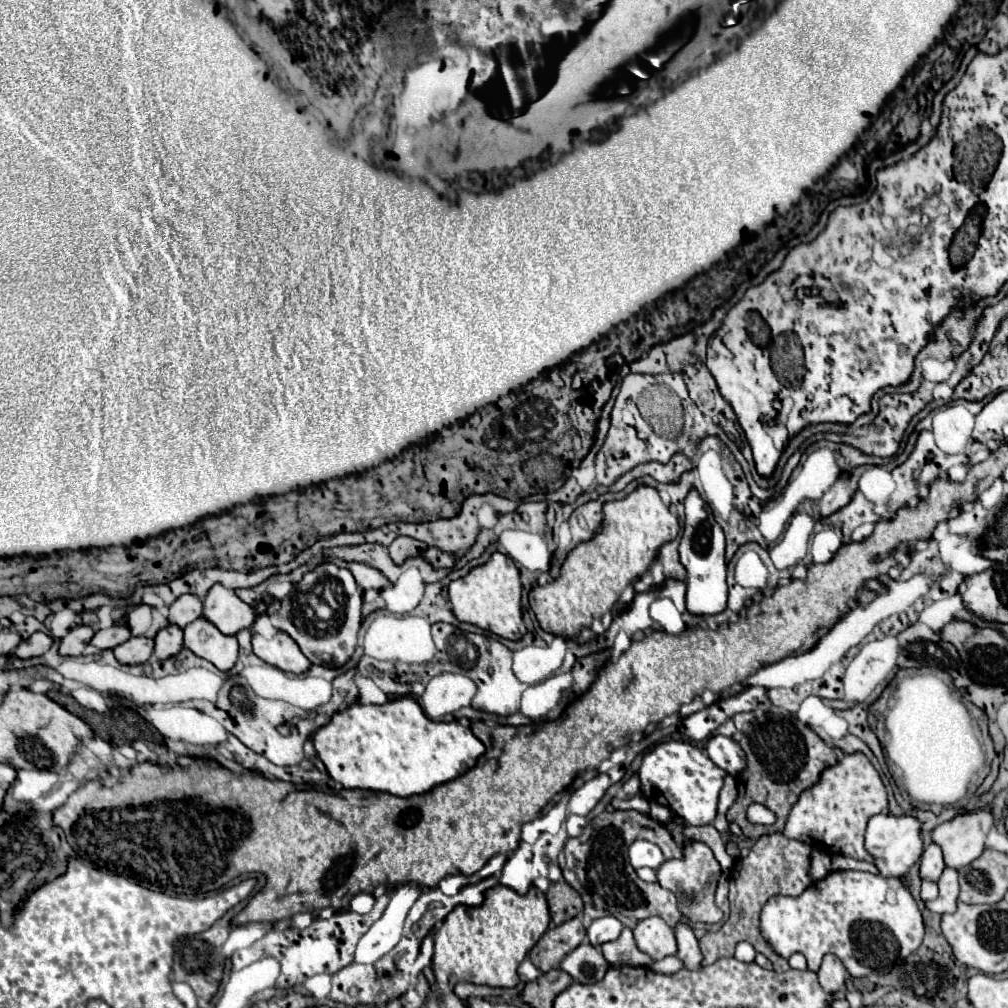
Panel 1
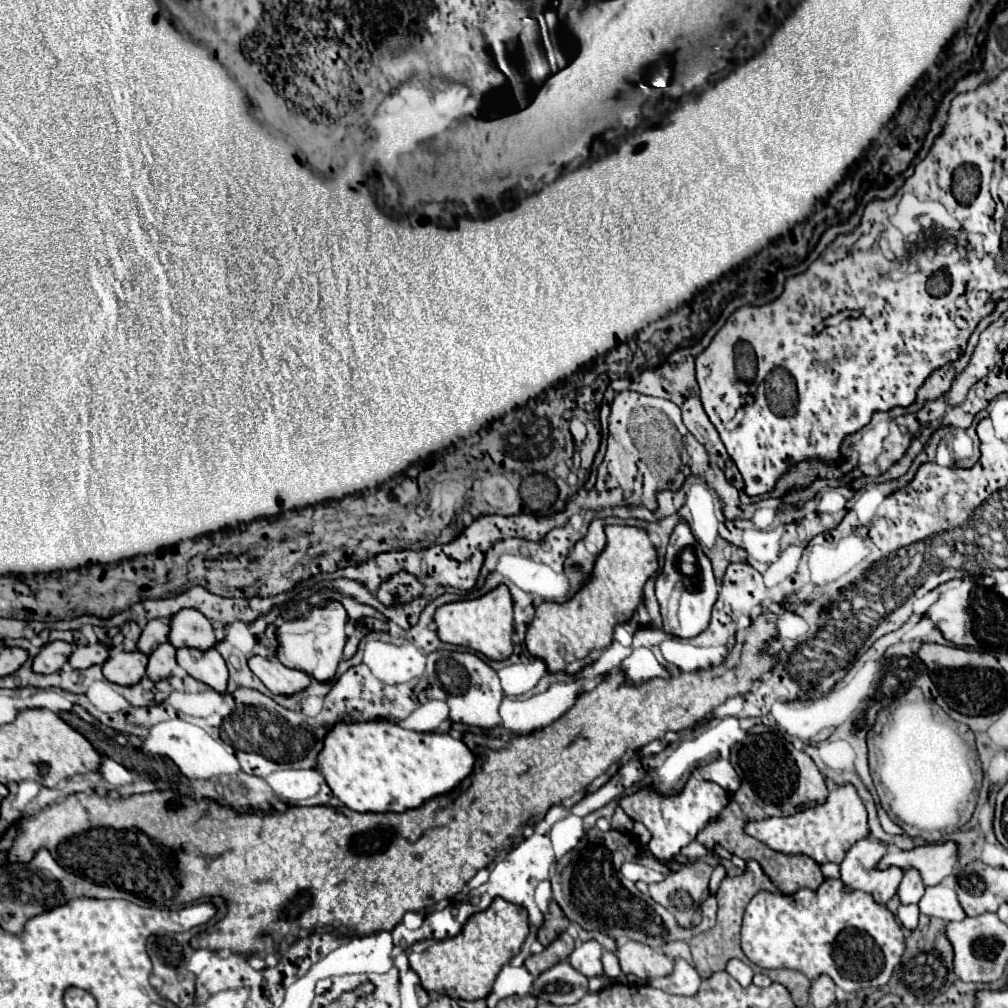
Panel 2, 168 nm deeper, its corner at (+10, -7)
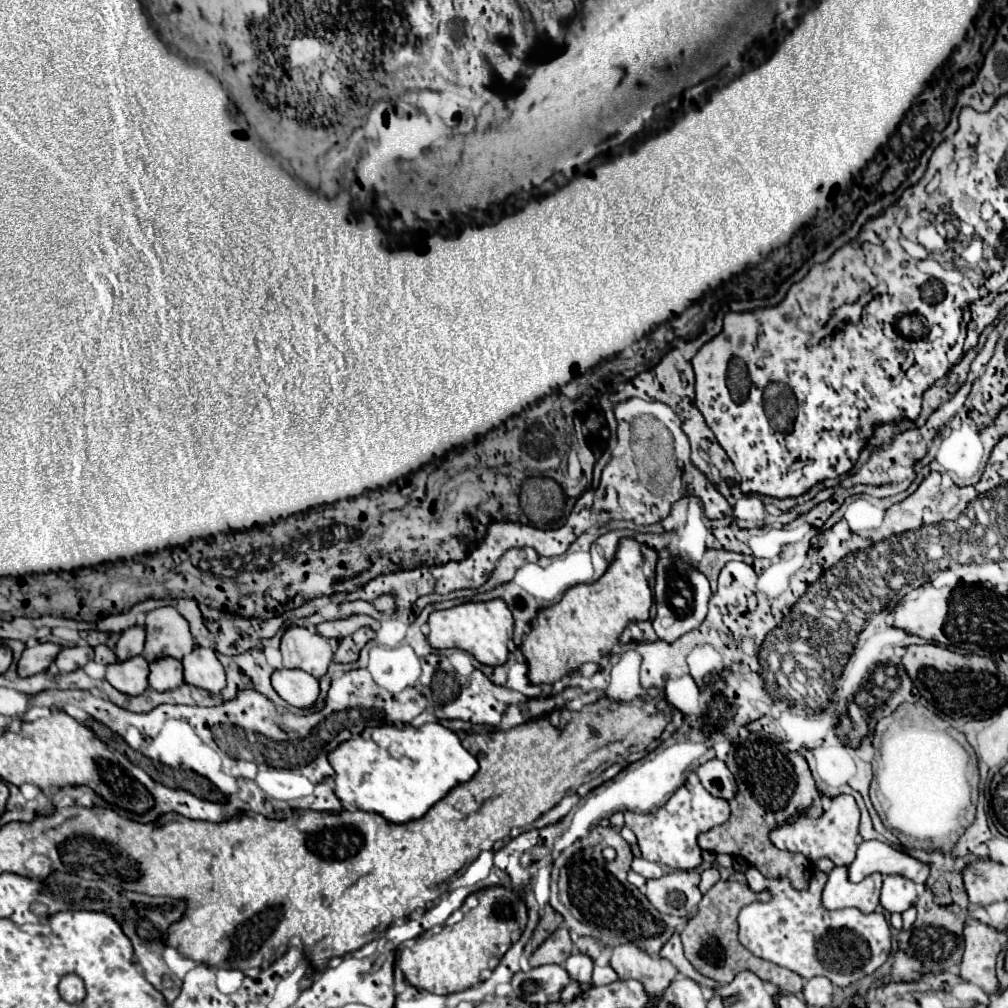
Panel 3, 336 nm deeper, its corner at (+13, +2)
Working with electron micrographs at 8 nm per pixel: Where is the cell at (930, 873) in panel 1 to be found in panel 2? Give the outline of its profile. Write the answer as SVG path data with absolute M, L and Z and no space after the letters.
M905 871L903 873L903 881L897 889L897 897L901 901L901 905L909 905L909 903L919 903L919 899L923 897L923 881L919 879L917 871Z

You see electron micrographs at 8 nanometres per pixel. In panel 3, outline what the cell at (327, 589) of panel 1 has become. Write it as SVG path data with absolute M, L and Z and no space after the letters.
M290 626L280 642L284 668L300 668L314 678L322 678L332 662L330 640L304 626Z

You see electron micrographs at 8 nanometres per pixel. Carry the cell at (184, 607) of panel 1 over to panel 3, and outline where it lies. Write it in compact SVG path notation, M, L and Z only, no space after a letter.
M136 624L136 626L124 630L114 652L116 652L118 660L126 660L126 658L142 654L144 652L144 624Z

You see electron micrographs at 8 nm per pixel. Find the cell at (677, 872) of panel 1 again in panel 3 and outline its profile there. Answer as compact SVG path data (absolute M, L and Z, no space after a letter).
M672 872L656 880L646 882L646 898L660 910L672 916L688 916L692 908L702 900L698 890L700 874L690 872Z

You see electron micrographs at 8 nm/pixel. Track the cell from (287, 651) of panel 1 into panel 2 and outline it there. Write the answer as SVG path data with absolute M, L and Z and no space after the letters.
M253 657L249 661L249 667L273 695L295 695L307 689L311 683L311 677L307 673L287 669L277 659Z

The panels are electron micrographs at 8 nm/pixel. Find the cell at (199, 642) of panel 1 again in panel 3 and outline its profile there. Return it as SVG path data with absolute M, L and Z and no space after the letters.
M194 648L190 654L182 658L184 680L196 688L206 688L212 692L220 692L226 686L224 666L216 658L212 648Z

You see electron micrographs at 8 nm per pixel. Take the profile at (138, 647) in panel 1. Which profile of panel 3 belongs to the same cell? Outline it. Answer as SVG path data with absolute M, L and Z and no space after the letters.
M144 656L114 662L106 668L106 680L124 694L140 694L148 688L148 662Z

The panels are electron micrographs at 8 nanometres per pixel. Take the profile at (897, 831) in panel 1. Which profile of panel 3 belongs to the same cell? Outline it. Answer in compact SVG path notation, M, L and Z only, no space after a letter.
M834 866L828 874L828 882L822 894L822 902L828 910L856 906L862 912L874 912L880 904L880 886L884 874L870 874L862 882L848 882L848 866Z

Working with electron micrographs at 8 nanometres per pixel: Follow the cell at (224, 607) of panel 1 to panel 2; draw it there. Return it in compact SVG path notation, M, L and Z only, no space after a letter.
M195 609L177 611L169 621L169 635L167 641L175 647L191 647L199 651L207 651L215 647L215 635L211 623L199 615Z

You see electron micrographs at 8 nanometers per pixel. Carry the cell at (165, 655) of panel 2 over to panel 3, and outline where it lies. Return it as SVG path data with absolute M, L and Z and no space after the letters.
M156 658L156 662L150 662L150 686L154 690L172 690L184 682L182 676L182 662L176 658Z

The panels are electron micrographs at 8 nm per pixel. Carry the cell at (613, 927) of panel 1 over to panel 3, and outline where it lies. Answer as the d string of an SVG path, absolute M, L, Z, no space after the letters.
M574 952L568 956L568 960L564 962L568 974L572 980L578 980L582 984L582 990L590 988L592 986L592 968L594 968L594 962L592 958L586 954L586 952Z

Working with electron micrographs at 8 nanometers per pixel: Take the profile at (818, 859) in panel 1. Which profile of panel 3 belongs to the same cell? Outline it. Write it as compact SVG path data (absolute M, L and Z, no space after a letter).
M752 736L732 748L732 752L728 754L728 768L738 784L738 792L730 804L730 820L700 834L698 846L716 854L726 852L734 858L742 856L764 876L788 876L796 890L808 890L808 882L814 870L812 862L804 858L804 854L788 854L784 850L774 848L768 838L768 832L774 826L798 816L802 810L814 818L822 814L822 794L816 788L806 758L798 752L782 748L782 744L766 736Z

